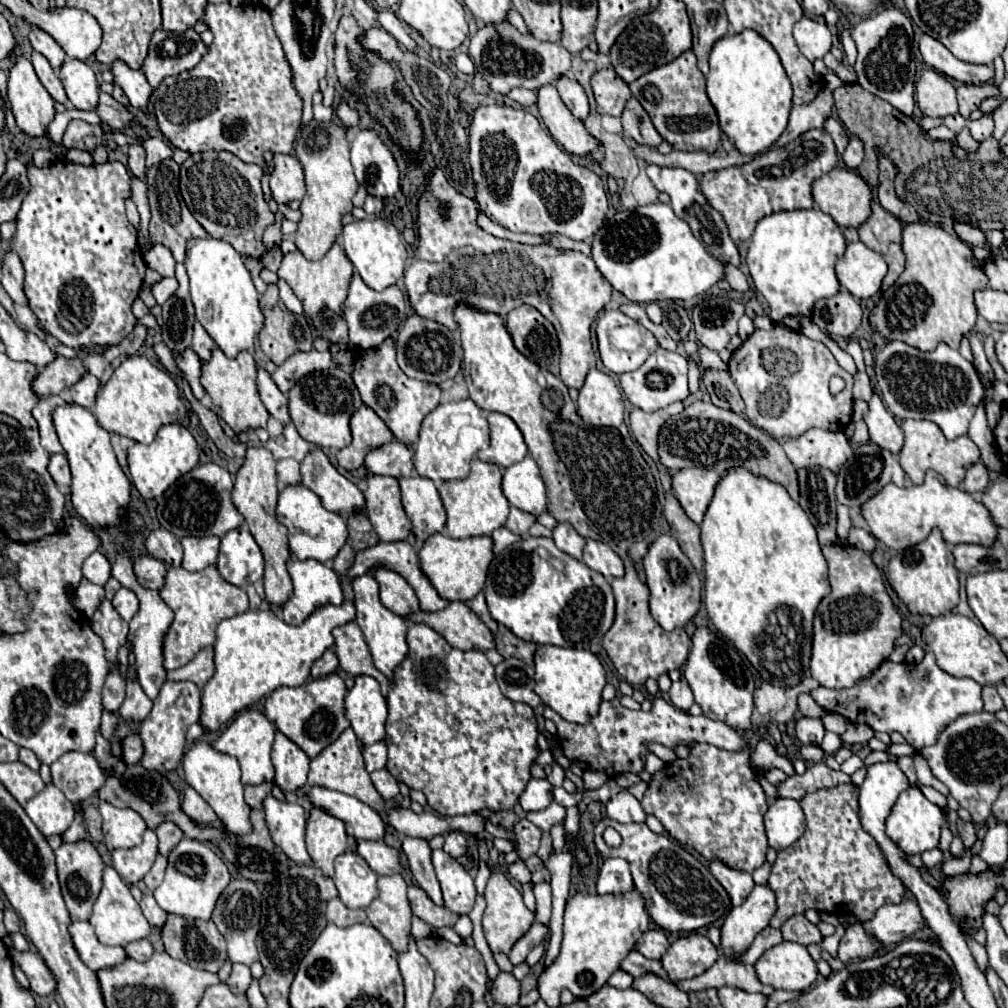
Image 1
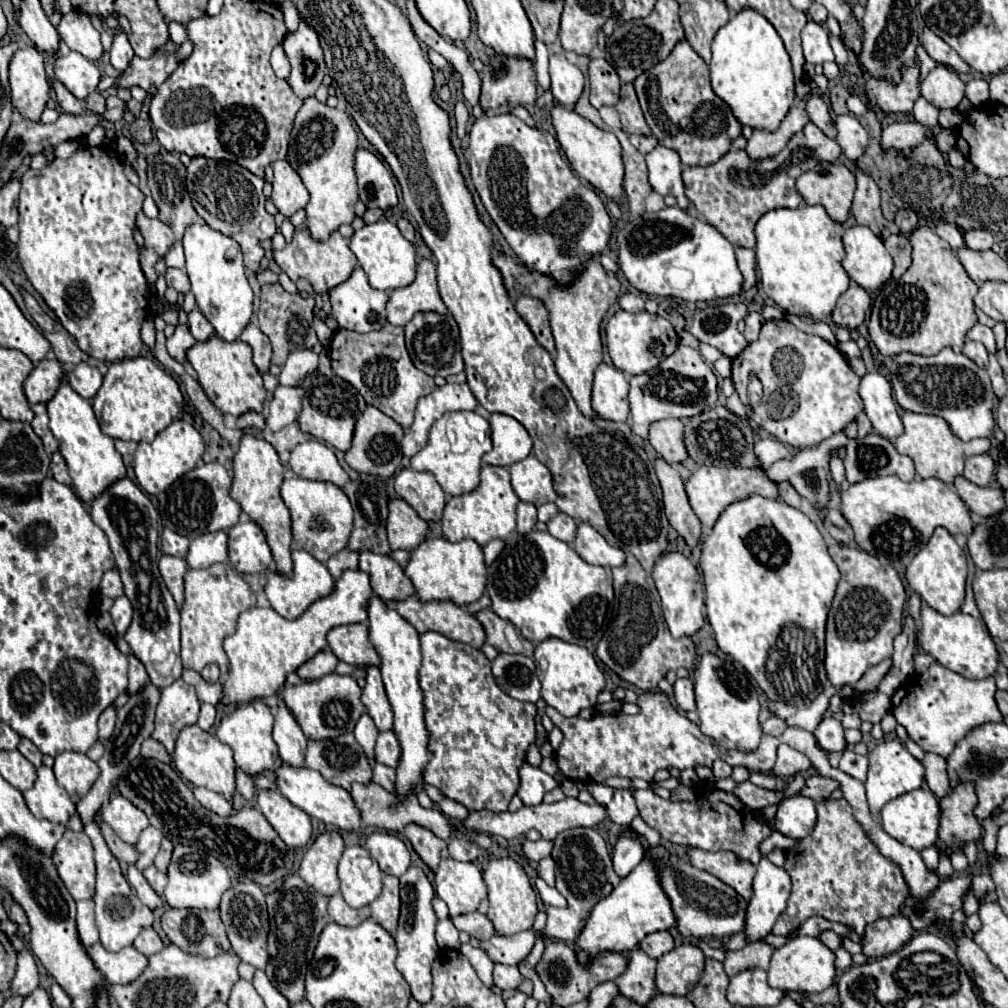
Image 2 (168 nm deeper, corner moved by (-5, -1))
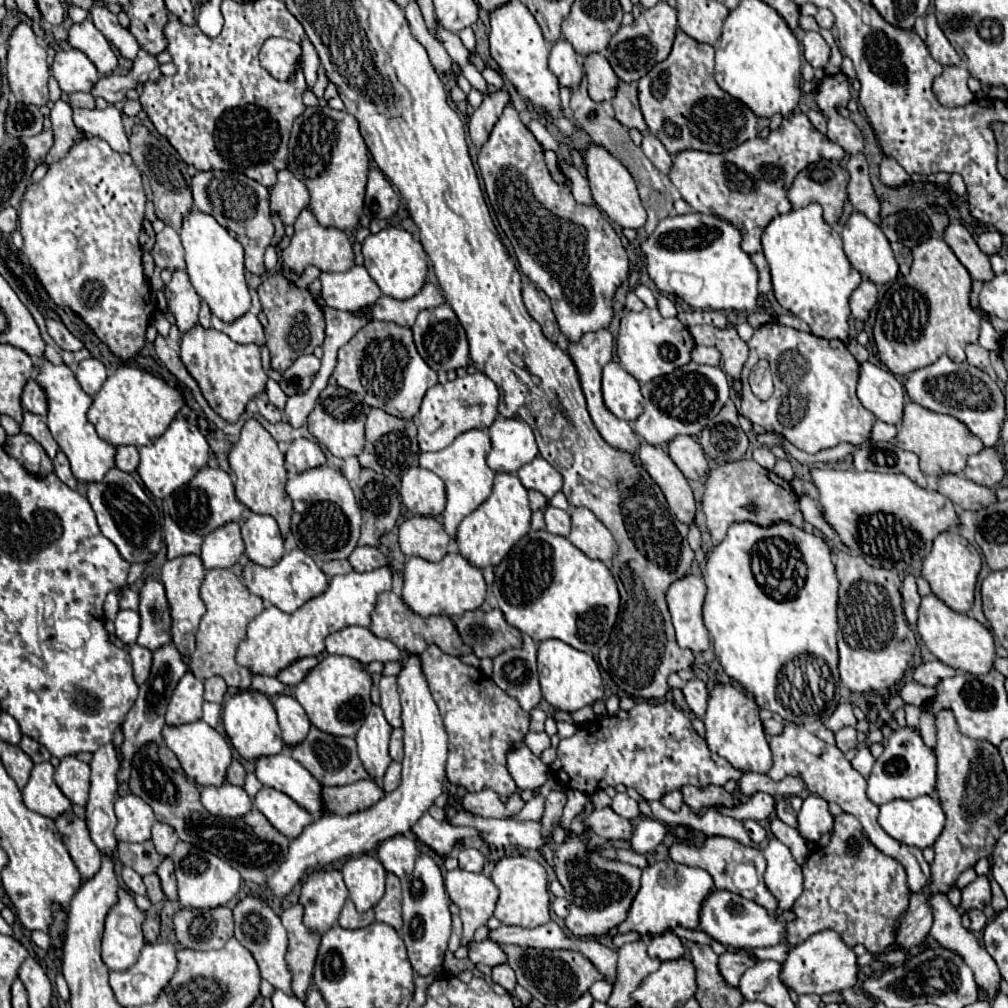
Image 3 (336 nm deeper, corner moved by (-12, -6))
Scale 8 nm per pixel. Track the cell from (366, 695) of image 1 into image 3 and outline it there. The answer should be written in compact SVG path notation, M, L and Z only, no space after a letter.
M382 676L380 684L380 708L384 710L384 716L388 720L388 724L392 728L400 728L402 720L400 720L400 694L398 694L398 684L396 684L396 676Z

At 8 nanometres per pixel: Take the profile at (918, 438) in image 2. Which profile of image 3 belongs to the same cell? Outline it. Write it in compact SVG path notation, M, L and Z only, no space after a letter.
M906 402L904 406L904 418L896 434L896 446L914 452L920 458L920 470L928 476L940 476L944 472L962 474L966 458L984 448L984 444L970 434L970 430L958 418L932 412L916 402Z

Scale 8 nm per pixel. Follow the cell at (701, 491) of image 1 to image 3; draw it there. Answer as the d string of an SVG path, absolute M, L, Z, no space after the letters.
M738 460L710 470L700 504L714 542L722 542L726 530L734 522L752 522L762 528L770 528L778 522L790 522L804 530L804 516L800 512L798 496L792 490L790 482L778 478L774 472L762 468L754 460Z

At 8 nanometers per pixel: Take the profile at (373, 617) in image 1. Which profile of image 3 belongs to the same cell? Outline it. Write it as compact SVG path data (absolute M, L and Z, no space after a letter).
M404 654L402 660L404 668L398 674L404 722L404 760L400 786L364 812L354 812L348 816L322 816L306 826L302 834L290 842L286 860L274 870L272 876L266 878L266 888L272 892L272 896L286 898L308 872L322 870L350 856L368 854L386 838L408 832L444 792L448 736L442 724L442 716L436 708L436 702L432 700L432 694L428 692L428 684L424 684L424 674L420 672L420 656Z

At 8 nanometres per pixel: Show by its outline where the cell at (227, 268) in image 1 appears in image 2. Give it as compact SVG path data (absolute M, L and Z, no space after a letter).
M195 223L185 231L183 249L187 259L187 275L191 279L191 291L195 295L199 311L215 327L217 335L225 341L237 341L243 329L253 319L253 289L247 281L243 255L231 237L213 231L205 223Z

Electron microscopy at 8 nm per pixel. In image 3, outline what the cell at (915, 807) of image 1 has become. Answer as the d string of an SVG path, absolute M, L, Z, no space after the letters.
M918 796L914 800L890 800L880 806L880 826L886 834L902 844L926 848L936 842L944 828L944 812L940 802L932 796Z

